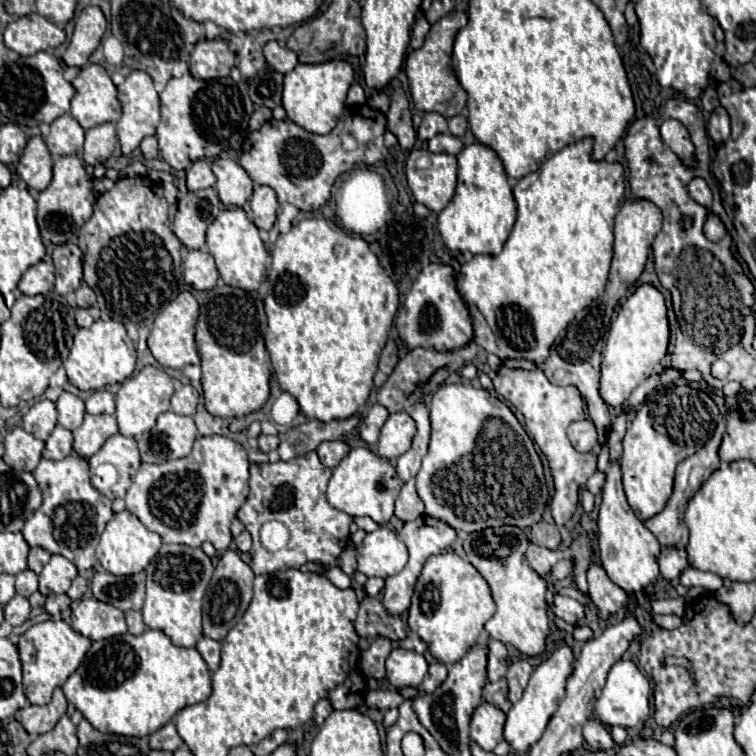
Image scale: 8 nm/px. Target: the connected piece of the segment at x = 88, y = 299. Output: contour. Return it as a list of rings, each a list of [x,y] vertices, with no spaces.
[[[82,282],[82,286],[76,290],[76,304],[80,308],[88,308],[88,306],[96,304],[96,296],[94,296],[92,288],[86,282]]]

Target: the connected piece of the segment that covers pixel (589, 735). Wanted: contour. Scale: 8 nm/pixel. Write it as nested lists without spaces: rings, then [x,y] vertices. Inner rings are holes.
[[[588,720],[584,726],[584,740],[590,744],[592,750],[612,750],[614,740],[610,732],[598,722],[598,720]]]

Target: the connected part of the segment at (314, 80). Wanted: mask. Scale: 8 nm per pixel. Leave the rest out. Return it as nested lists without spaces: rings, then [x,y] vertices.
[[[334,58],[320,64],[298,64],[292,72],[284,76],[282,106],[294,124],[314,134],[326,134],[338,122],[346,106],[346,94],[352,82],[354,82],[352,64],[348,64],[342,58]]]

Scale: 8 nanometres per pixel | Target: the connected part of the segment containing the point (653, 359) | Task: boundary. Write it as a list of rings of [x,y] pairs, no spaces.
[[[642,284],[636,292],[622,304],[618,318],[612,322],[606,350],[600,366],[600,396],[608,406],[622,406],[630,392],[642,384],[652,372],[654,366],[668,352],[668,318],[664,296],[650,284]]]

